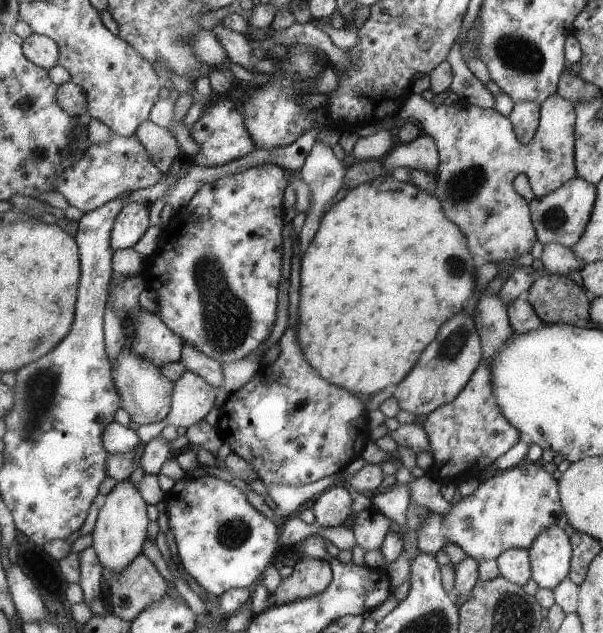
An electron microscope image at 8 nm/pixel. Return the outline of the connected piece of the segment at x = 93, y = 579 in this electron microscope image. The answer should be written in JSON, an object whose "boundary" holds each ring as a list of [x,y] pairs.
{"boundary":[[[90,546],[78,553],[79,559],[79,584],[84,594],[84,602],[101,597],[103,567],[97,558],[94,548]]]}

